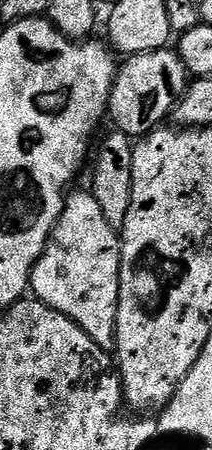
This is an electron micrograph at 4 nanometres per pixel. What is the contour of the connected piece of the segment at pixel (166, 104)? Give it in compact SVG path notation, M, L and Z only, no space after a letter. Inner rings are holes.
M165 48L154 52L133 54L123 59L117 69L114 88L108 101L108 114L112 126L133 140L163 127L175 111L177 103L187 93L190 75L175 49Z

